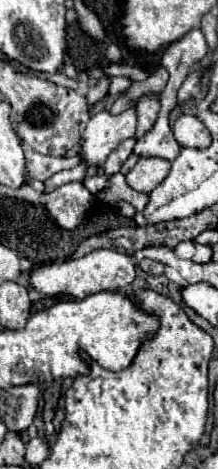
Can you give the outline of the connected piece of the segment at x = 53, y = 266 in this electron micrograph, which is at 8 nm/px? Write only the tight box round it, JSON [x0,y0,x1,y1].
[27,250,135,298]

